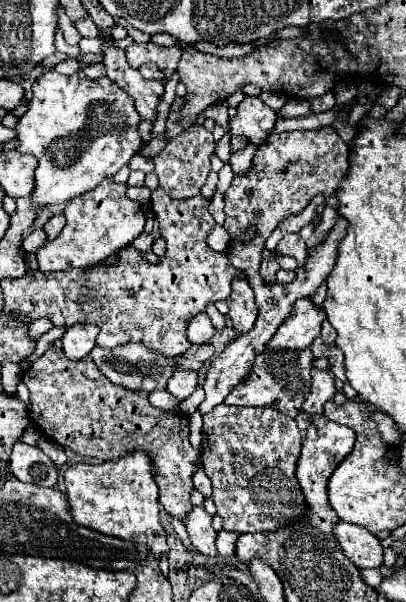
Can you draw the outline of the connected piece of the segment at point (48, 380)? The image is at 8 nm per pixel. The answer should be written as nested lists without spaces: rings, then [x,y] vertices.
[[[53,347],[25,371],[23,383],[31,391],[31,425],[37,427],[43,437],[99,461],[117,459],[133,449],[149,453],[161,505],[171,517],[185,523],[187,513],[193,509],[189,501],[193,491],[191,477],[197,467],[201,467],[197,465],[201,463],[201,449],[189,443],[189,419],[183,413],[169,413],[153,407],[147,393],[133,393],[105,381],[89,357],[69,361],[61,349]]]

